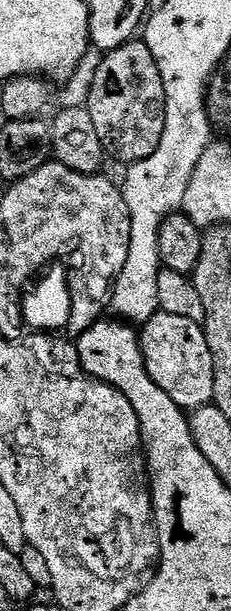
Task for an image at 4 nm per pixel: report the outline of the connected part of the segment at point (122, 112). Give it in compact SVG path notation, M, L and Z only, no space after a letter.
M133 39L121 46L120 49L107 52L94 73L86 108L92 121L96 124L96 134L104 145L107 156L111 160L119 159L123 165L131 165L144 161L156 153L160 145L165 127L165 89L154 55L147 47L145 40Z

